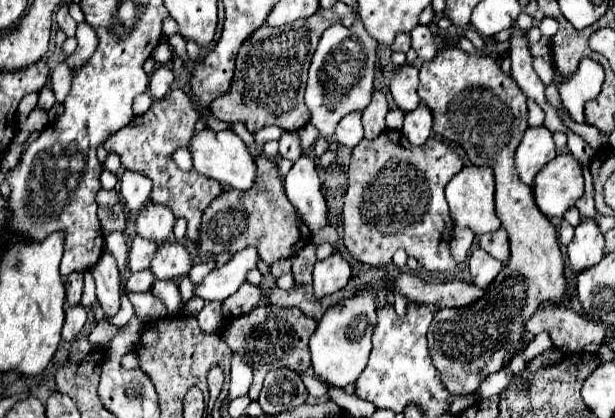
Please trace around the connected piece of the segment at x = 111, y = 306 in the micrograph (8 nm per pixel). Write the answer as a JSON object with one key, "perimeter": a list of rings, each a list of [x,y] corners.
{"perimeter":[[[105,251],[95,263],[95,267],[91,267],[91,275],[95,277],[99,305],[103,307],[107,317],[113,317],[119,311],[121,297],[121,277],[115,257],[109,251]]]}

